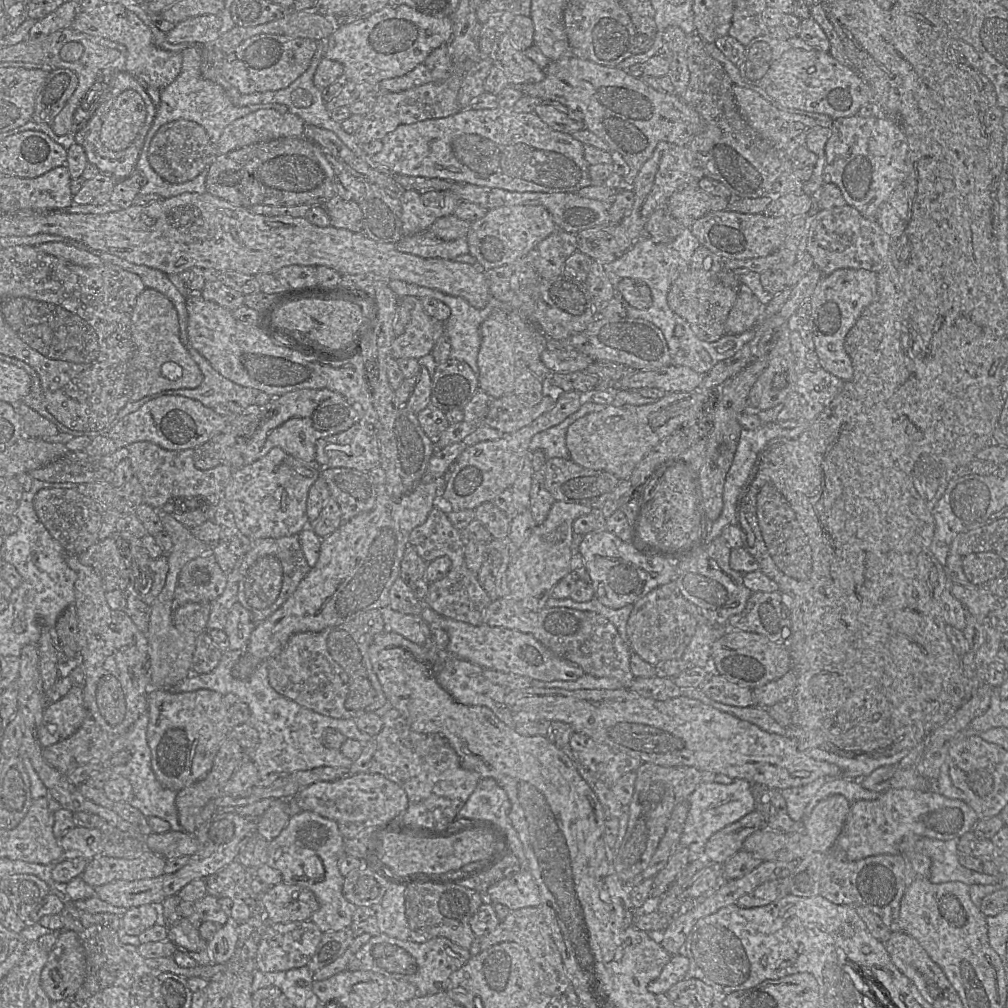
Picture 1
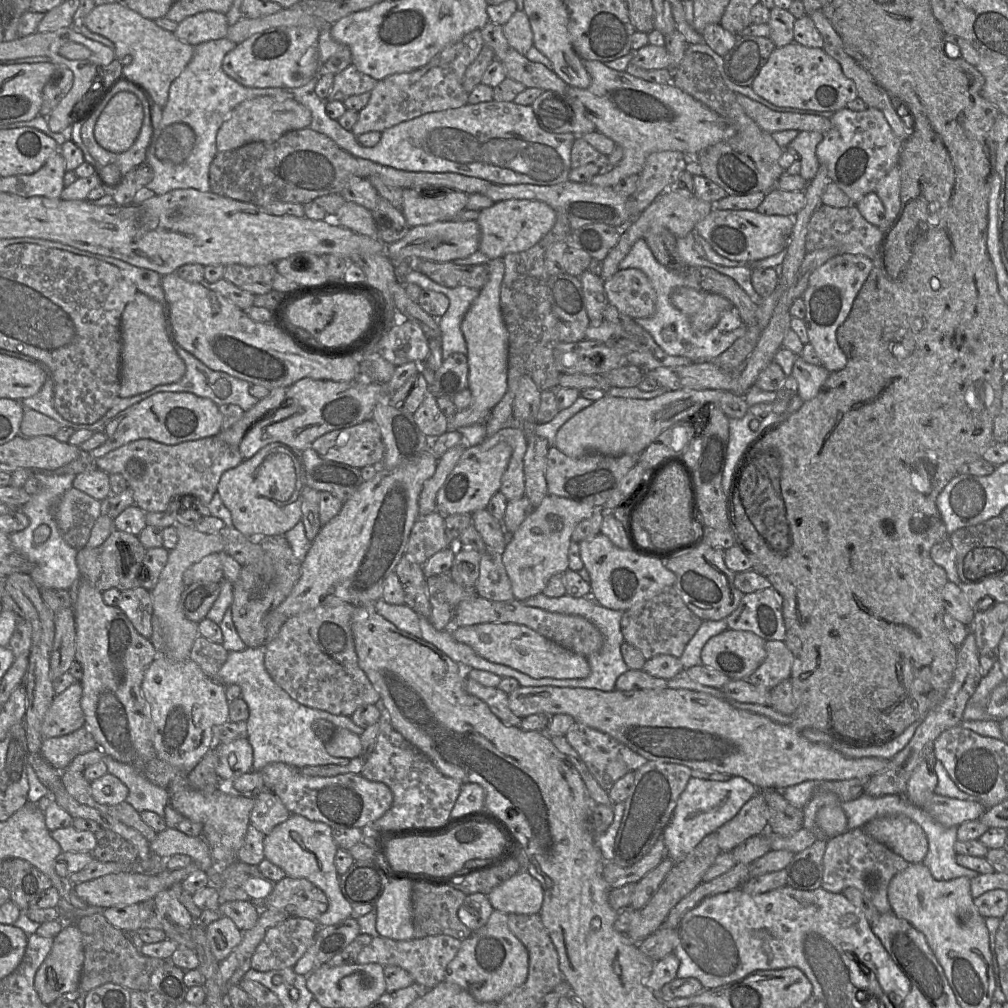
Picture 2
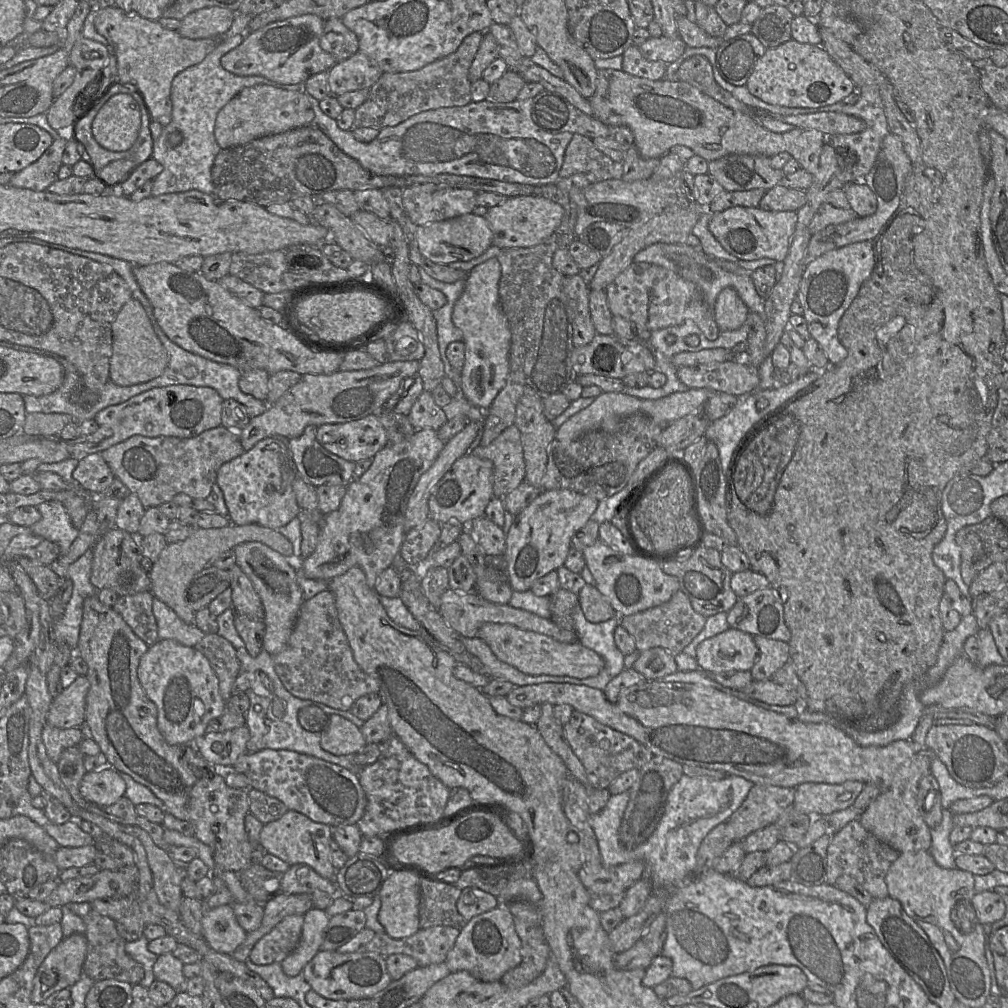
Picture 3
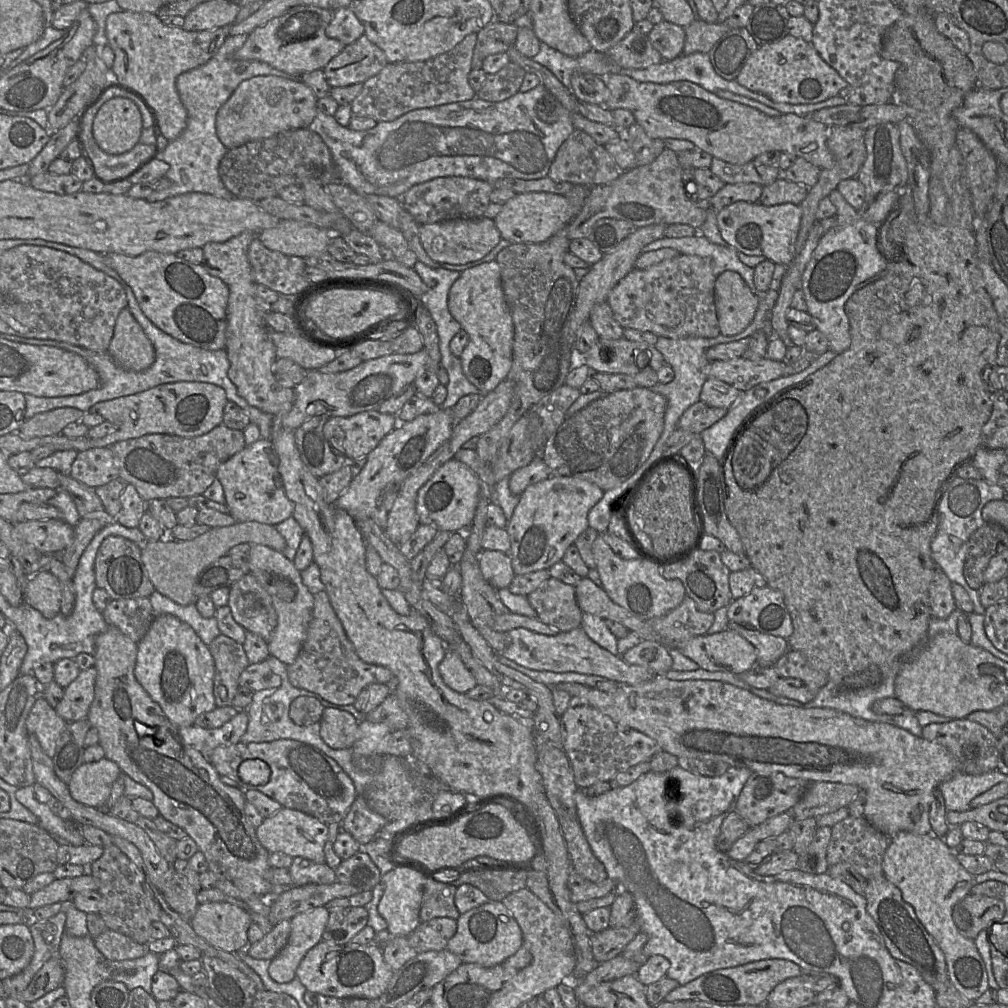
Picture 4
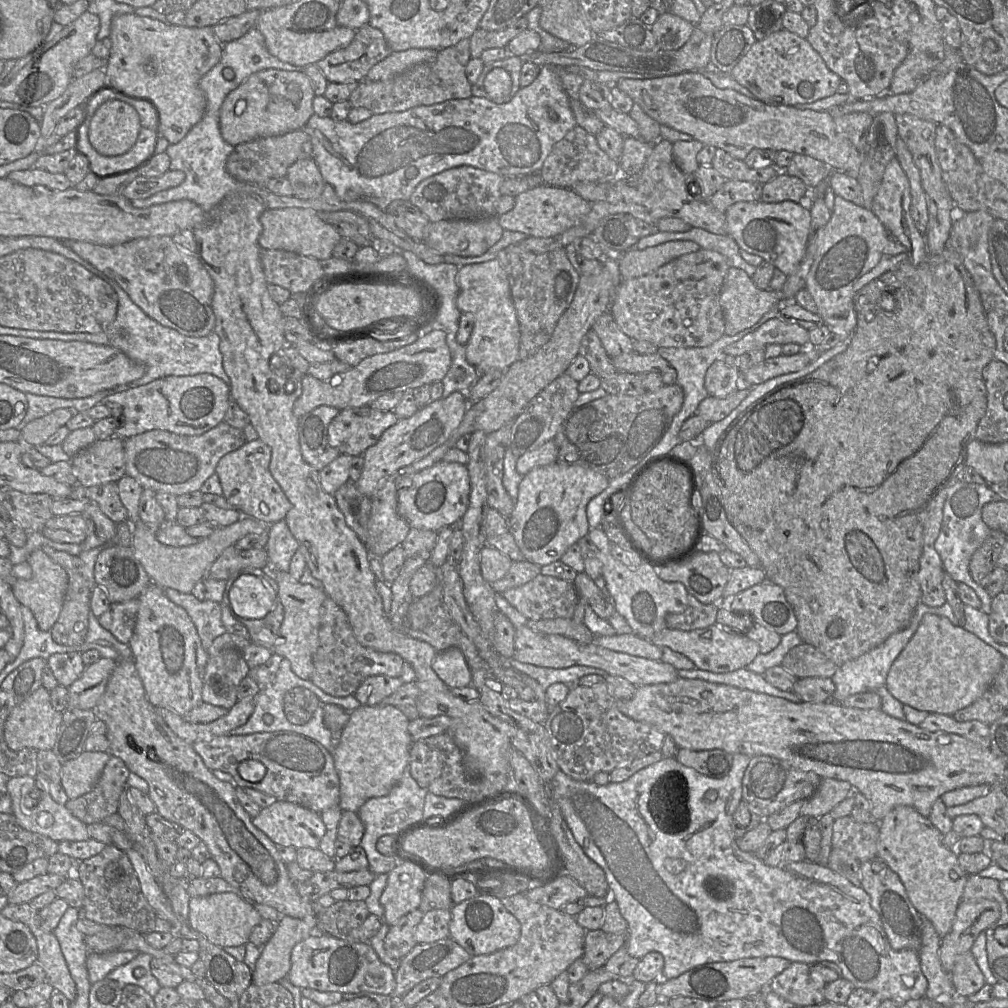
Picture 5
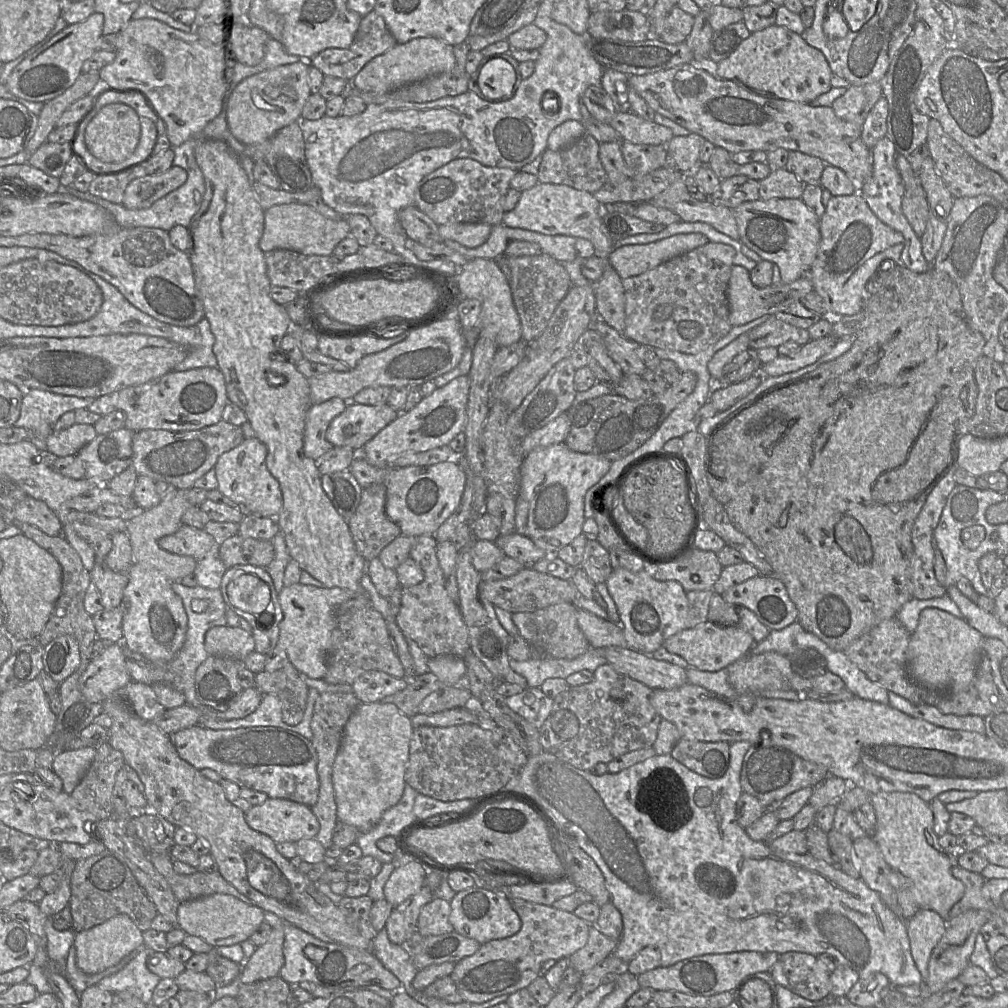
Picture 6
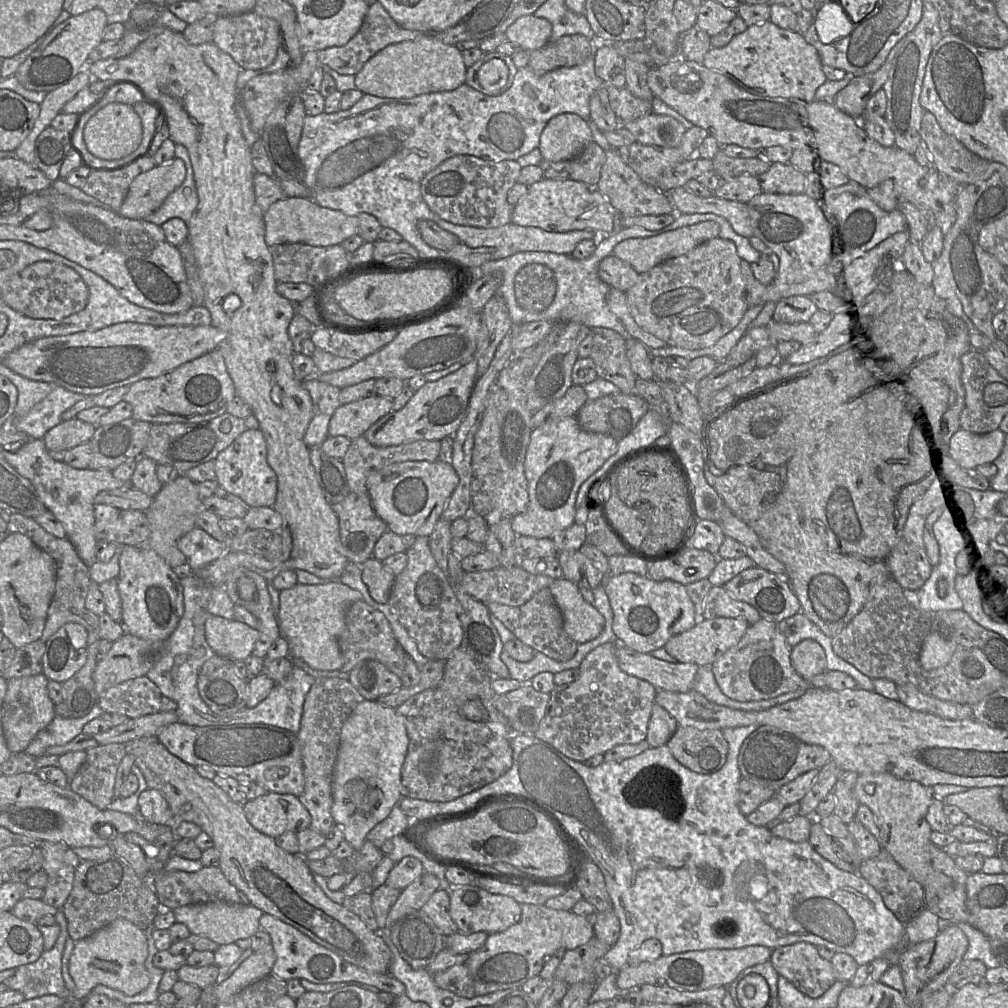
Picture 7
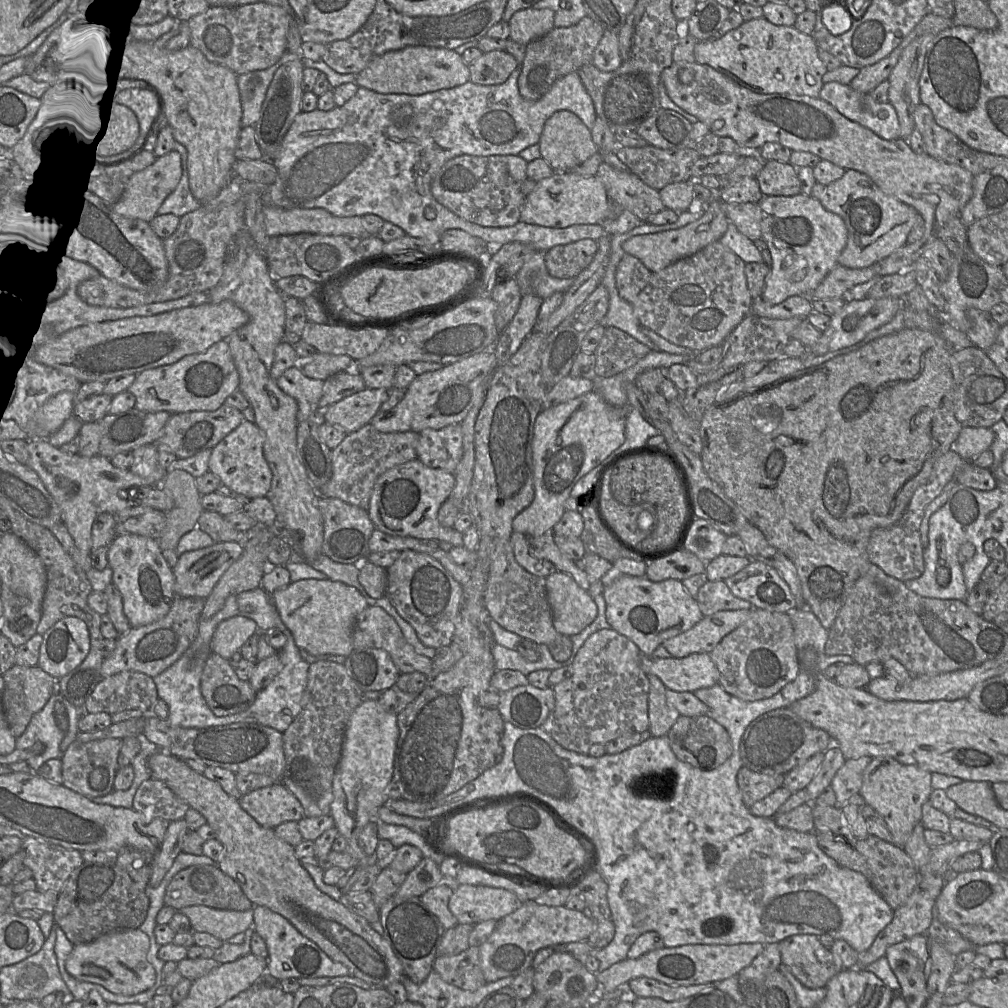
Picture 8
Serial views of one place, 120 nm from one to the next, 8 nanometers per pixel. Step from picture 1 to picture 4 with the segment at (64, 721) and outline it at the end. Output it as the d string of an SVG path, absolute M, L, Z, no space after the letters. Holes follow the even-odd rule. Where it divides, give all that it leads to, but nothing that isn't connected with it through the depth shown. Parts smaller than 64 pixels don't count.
M94 666L81 670L78 676L64 688L63 697L54 709L66 722L74 722L87 717L94 699L96 675L97 671Z

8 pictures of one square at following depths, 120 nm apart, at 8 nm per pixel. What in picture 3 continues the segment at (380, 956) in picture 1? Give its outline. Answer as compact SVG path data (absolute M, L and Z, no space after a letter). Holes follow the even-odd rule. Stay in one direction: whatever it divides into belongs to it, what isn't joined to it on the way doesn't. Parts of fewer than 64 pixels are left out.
M451 926L419 929L415 934L401 939L394 939L386 933L375 933L365 951L385 958L392 954L405 954L414 958L419 967L426 967L445 962L459 934L460 930Z

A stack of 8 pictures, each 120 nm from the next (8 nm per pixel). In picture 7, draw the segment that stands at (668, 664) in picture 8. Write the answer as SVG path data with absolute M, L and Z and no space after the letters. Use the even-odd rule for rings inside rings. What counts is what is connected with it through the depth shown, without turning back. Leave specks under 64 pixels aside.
M618 642L616 657L622 671L651 683L658 691L686 693L694 688L699 668L695 663L664 661Z

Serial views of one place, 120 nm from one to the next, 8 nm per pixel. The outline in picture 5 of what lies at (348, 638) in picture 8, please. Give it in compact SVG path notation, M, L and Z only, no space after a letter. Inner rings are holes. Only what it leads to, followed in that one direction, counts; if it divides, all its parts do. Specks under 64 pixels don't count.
M270 569L269 575L278 585L278 596L284 610L279 640L273 647L272 653L288 659L293 672L298 677L310 680L313 673L313 656L319 644L318 633L321 623L321 607L328 596L324 590L295 580L289 572Z

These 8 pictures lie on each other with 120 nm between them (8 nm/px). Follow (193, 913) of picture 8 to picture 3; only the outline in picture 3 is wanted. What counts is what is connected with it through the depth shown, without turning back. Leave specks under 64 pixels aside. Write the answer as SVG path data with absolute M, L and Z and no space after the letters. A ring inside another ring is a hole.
M232 905L205 910L202 917L202 935L215 951L233 953L244 942L246 934L235 917Z

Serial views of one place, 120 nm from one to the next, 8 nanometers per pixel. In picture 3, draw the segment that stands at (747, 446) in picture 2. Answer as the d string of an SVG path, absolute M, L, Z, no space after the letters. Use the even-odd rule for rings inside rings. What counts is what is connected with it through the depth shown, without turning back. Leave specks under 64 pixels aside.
M812 369L809 372L803 373L798 379L789 384L778 385L774 388L765 390L758 388L743 398L740 398L741 400L739 403L723 417L710 422L705 432L705 437L707 438L707 442L712 441L717 445L725 477L727 477L732 456L742 439L745 439L759 423L769 417L773 417L773 412L781 408L786 402L788 403L788 400L800 390L813 383L821 372L822 371Z

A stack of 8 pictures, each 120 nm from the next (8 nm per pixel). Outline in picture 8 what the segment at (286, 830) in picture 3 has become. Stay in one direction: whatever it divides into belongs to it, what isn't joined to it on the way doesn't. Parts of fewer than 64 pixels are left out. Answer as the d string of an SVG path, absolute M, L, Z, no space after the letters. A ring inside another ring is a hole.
M282 782L256 789L239 799L241 807L260 825L274 829L287 821L305 817L300 801Z

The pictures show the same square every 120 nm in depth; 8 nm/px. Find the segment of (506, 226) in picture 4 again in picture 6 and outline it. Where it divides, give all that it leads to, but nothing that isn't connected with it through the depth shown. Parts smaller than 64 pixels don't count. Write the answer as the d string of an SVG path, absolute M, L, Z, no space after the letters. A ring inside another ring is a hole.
M538 183L521 192L515 208L504 213L502 224L548 236L565 235L587 239L594 245L594 255L608 262L614 243L601 230L603 208L604 206L595 199L593 194L587 191L561 184ZM607 263L602 277L592 283L596 298L596 313L620 335L625 334L625 294L622 279Z

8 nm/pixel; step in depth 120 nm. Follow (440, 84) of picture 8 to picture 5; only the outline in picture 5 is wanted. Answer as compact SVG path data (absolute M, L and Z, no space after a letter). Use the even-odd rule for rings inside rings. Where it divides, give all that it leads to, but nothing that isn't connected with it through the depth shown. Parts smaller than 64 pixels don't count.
M427 48L392 51L389 56L375 64L369 70L366 79L370 81L388 80L416 64L435 60L438 51Z

